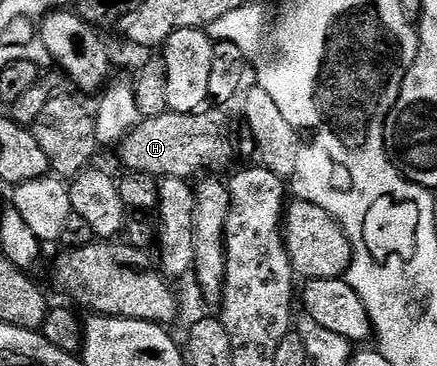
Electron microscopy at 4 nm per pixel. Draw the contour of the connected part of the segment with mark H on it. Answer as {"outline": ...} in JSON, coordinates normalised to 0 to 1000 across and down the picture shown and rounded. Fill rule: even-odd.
{"outline":[[[460,301],[435,317],[419,317],[405,306],[375,306],[366,317],[341,317],[323,325],[320,336],[284,374],[284,448],[293,470],[323,470],[336,481],[382,486],[396,481],[410,492],[439,486],[446,470],[465,459],[513,459],[531,437],[531,372],[522,363],[522,328],[510,303]]]}

